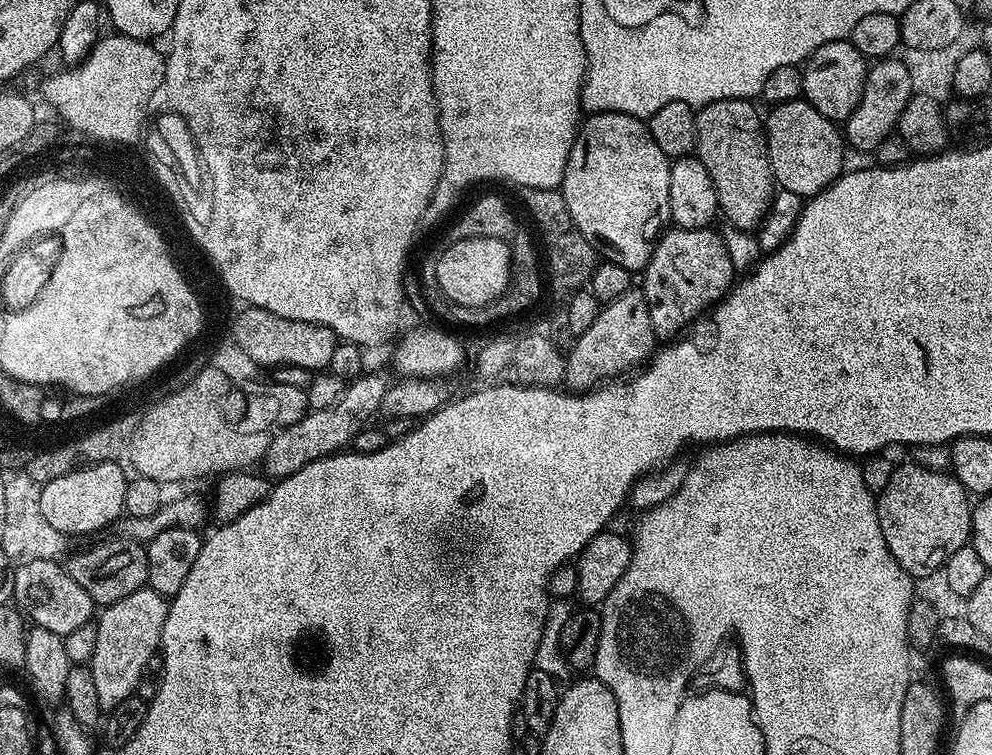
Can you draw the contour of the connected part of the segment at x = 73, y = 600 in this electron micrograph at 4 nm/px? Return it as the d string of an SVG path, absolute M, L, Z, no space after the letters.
M39 560L23 565L13 575L12 581L12 594L19 611L29 621L32 619L31 623L37 628L45 628L50 630L50 634L66 637L93 619L94 605L90 594L86 594L86 590L82 590L82 586L78 586L78 582L74 582L74 578L70 578L68 571L56 560Z

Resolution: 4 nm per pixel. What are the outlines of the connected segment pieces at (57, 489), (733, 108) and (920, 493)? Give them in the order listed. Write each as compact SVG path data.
M104 461L101 464L88 464L74 469L60 478L46 482L40 489L42 494L42 515L46 522L58 530L61 537L88 536L100 532L117 523L125 515L126 486L129 473L124 473L116 462Z
M719 100L699 109L696 113L695 155L710 170L714 178L716 193L720 199L720 212L725 215L733 229L752 230L768 212L768 204L774 195L772 167L768 161L768 138L766 124L756 117L755 103L752 100Z
M909 462L901 466L893 467L890 486L879 493L876 501L878 510L878 522L882 526L882 538L886 538L886 546L890 554L913 578L928 576L931 572L939 573L948 556L954 554L954 550L962 550L969 543L972 535L972 509L969 493L956 481L955 475L936 472L932 468L925 468L923 464Z

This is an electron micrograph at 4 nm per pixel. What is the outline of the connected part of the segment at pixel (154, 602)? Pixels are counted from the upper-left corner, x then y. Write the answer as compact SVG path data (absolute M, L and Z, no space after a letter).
M139 588L134 594L107 605L95 621L98 642L90 661L95 691L101 709L111 710L118 702L136 695L139 678L150 656L158 652L160 635L166 622L169 601L158 595L153 588Z

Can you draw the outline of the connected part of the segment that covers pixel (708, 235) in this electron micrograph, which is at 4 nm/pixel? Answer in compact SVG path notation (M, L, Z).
M672 226L656 241L650 262L642 269L642 291L650 306L650 322L657 337L672 338L683 333L697 317L728 295L734 283L734 269L723 235L712 231L711 227Z

